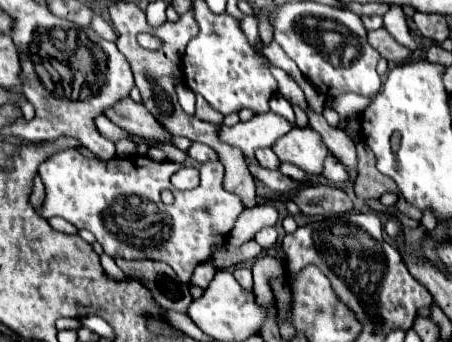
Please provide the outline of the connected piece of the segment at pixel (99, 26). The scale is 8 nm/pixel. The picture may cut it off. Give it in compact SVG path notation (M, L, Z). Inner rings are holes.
M93 16L93 20L91 20L91 28L93 28L99 36L103 36L105 40L115 40L115 38L117 38L115 32L113 32L113 28L111 28L111 24L105 22L101 16Z

